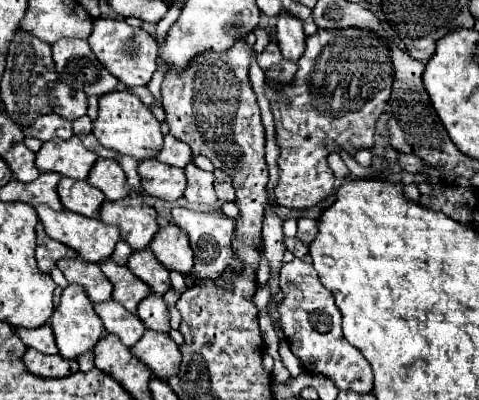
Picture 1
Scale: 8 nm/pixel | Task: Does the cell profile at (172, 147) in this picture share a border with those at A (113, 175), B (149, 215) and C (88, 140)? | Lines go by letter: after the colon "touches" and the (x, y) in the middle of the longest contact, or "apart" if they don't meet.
A: apart
B: apart
C: apart

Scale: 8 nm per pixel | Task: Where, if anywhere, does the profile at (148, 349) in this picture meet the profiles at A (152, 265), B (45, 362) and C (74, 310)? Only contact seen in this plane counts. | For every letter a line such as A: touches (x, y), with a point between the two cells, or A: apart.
A: apart
B: apart
C: apart

